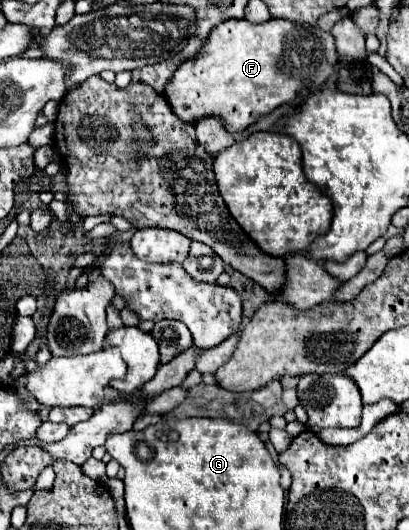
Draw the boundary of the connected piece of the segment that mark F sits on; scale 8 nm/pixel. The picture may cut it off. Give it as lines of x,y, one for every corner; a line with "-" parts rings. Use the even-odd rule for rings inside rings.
229,19
219,23
209,35
209,43
205,51
197,55
197,59
185,61
169,81
167,101
173,105
173,111
185,119
185,123
195,123
205,115
219,115
231,133
239,133
253,125
263,115
269,115
279,105
295,101
295,97
303,89
321,87
335,71
337,65
337,49
331,33
321,31
319,27
309,27
301,23
293,23
287,19
269,19
263,25
253,25
247,19

